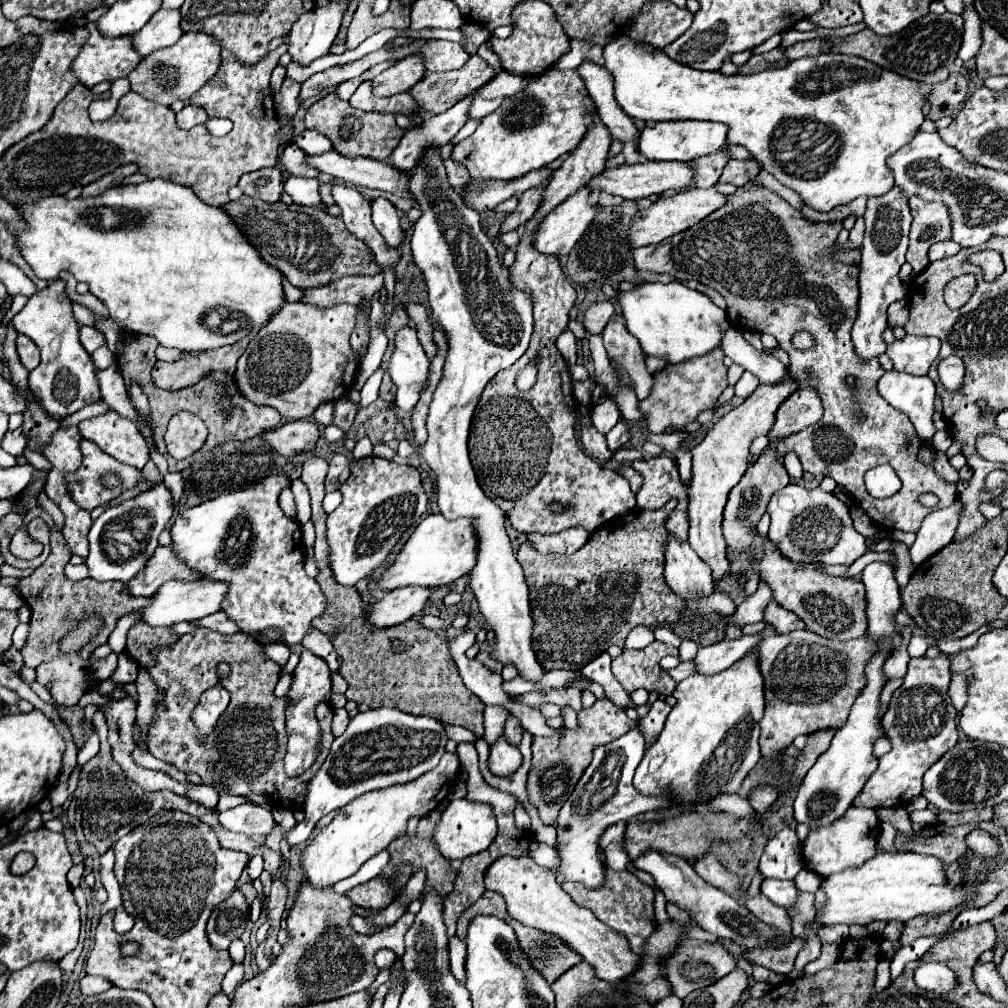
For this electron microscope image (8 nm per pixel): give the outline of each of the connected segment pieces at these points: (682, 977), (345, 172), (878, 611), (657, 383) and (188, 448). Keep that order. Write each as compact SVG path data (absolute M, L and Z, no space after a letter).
M688 939L686 943L682 943L678 947L678 951L666 963L666 967L668 967L668 981L672 981L670 983L672 985L672 993L676 997L680 997L680 999L686 999L686 995L690 995L692 991L708 987L710 983L716 983L718 979L728 975L736 967L736 957L718 941L706 943L706 941Z
M330 151L324 155L308 157L308 163L318 171L332 175L334 179L340 179L358 187L370 187L370 189L380 189L390 193L394 189L408 191L406 177L410 177L410 173L394 171L394 167L390 167L390 163L386 161L346 159L344 155Z
M870 563L862 571L862 583L866 585L868 601L868 635L884 639L896 629L894 613L900 609L898 583L894 579L894 567L888 563Z
M716 349L710 355L690 359L686 363L666 365L662 371L652 375L654 385L650 389L650 395L638 401L638 409L642 411L648 429L652 433L666 433L668 429L682 431L686 425L694 423L702 411L712 409L718 397L722 395L722 391L728 387L726 367L722 359L724 359L724 353Z
M180 411L170 419L166 431L166 447L174 459L186 459L200 451L208 437L208 429L198 415Z

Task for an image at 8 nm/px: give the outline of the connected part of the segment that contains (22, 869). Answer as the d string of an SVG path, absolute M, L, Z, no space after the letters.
M18 854L11 863L10 870L14 875L23 875L35 865L35 857L32 854Z

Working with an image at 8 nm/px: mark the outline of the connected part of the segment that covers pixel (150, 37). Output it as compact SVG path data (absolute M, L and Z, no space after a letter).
M180 9L178 11L156 11L152 19L140 29L140 33L134 33L134 47L140 53L140 57L150 55L156 49L174 45L182 37L182 25L180 25Z

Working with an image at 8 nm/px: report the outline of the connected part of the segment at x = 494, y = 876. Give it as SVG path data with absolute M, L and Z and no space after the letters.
M532 857L496 859L486 869L484 883L486 889L498 891L504 897L506 911L514 921L526 927L536 927L538 931L546 931L550 935L558 935L558 939L562 939L568 947L572 947L572 951L576 951L586 963L594 967L598 979L616 985L636 969L640 955L628 949L626 939L598 921L590 909L578 907L558 885L556 875L550 869L540 867Z

